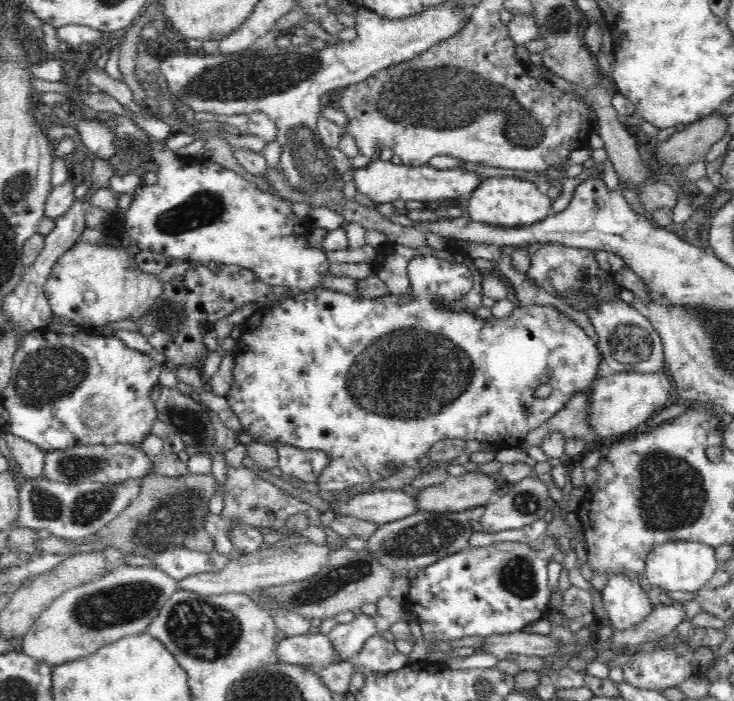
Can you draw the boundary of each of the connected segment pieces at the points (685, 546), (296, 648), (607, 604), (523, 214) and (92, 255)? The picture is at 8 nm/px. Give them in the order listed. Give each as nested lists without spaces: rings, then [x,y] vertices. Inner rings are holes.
[[[666,541],[647,554],[644,575],[656,591],[694,592],[707,586],[716,568],[714,546],[692,541]]]
[[[323,633],[286,637],[275,647],[274,660],[280,664],[319,668],[337,663],[339,653]]]
[[[624,574],[610,577],[601,590],[602,604],[608,613],[613,631],[628,631],[651,614],[655,603],[636,579]]]
[[[492,176],[484,178],[472,195],[463,200],[467,217],[476,222],[486,222],[499,227],[519,227],[542,221],[552,214],[555,200],[548,198],[542,186],[534,182],[521,180],[514,176]]]
[[[77,240],[76,244],[70,250],[62,254],[57,264],[52,270],[49,280],[44,287],[44,295],[50,305],[54,315],[66,317],[74,321],[76,325],[84,325],[87,329],[97,326],[104,326],[108,322],[124,320],[128,318],[150,314],[153,304],[159,300],[162,294],[162,281],[156,279],[156,275],[142,273],[138,269],[138,263],[134,255],[129,255],[124,246],[98,247],[89,243],[82,243]]]

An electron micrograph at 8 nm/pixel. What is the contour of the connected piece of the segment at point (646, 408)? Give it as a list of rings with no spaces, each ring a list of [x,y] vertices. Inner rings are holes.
[[[606,371],[594,382],[588,402],[590,425],[598,433],[599,443],[608,443],[640,430],[658,406],[664,407],[672,388],[667,371],[652,374],[642,372]]]

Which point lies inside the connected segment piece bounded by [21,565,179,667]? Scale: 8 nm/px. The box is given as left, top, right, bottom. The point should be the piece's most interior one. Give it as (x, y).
(125, 601)

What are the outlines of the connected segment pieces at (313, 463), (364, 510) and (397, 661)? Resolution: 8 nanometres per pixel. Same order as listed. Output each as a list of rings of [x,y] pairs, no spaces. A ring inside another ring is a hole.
[[[278,445],[279,471],[301,481],[317,482],[318,475],[329,463],[328,455],[321,450],[299,449],[296,446]]]
[[[375,489],[356,493],[352,499],[338,502],[329,510],[342,516],[355,516],[360,520],[368,520],[380,525],[402,520],[418,512],[415,497],[398,489]]]
[[[379,632],[366,642],[355,663],[378,673],[400,671],[411,664],[408,657],[398,652],[394,642],[387,642]]]

